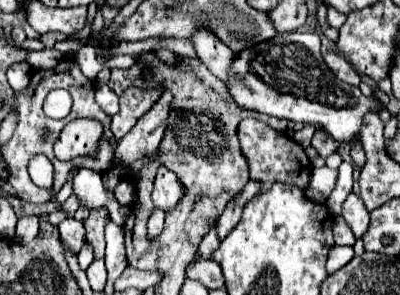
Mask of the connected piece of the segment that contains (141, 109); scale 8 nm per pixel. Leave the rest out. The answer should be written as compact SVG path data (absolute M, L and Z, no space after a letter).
M126 89L120 95L120 113L112 117L112 133L116 137L126 135L138 123L138 119L152 109L152 105L162 97L162 93L162 89Z

